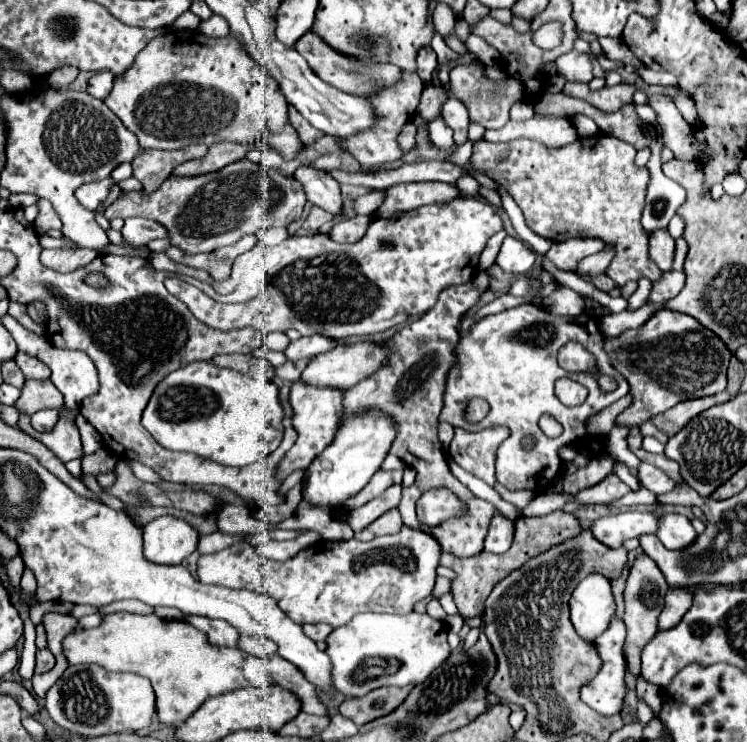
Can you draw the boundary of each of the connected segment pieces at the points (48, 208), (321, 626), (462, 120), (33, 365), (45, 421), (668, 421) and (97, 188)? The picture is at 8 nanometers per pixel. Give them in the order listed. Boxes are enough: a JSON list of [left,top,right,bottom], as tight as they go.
[[33,199,61,229],[303,623,333,641],[441,99,469,145],[15,353,49,379],[31,409,57,433],[651,391,731,437],[75,177,115,211]]

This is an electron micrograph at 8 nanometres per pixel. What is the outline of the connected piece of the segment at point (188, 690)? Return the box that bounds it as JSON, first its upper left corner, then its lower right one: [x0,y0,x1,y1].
[63,613,273,725]

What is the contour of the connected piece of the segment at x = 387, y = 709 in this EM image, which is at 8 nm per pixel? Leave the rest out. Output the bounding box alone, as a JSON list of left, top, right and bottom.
[339,687,413,725]

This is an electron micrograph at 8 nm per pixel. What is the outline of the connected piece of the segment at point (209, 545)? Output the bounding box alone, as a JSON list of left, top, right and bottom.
[197,531,243,555]

